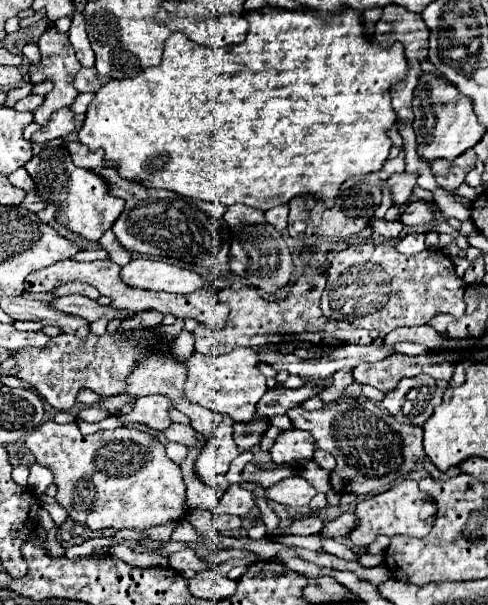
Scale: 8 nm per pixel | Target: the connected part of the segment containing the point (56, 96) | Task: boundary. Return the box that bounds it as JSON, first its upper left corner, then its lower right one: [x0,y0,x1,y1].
[30,26,82,126]

